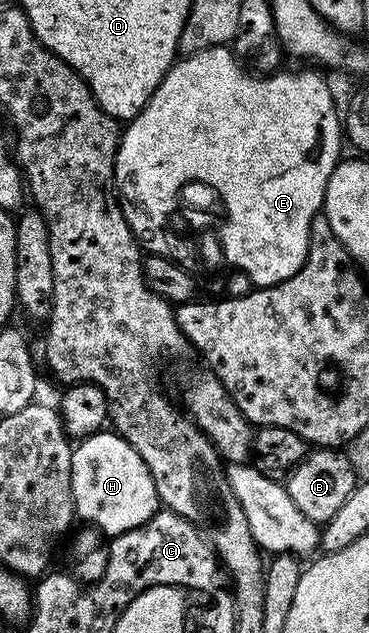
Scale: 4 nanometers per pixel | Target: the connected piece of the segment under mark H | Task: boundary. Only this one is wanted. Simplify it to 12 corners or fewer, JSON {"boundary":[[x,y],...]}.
{"boundary":[[116,432],[73,446],[78,519],[102,535],[159,509],[143,456]]}

